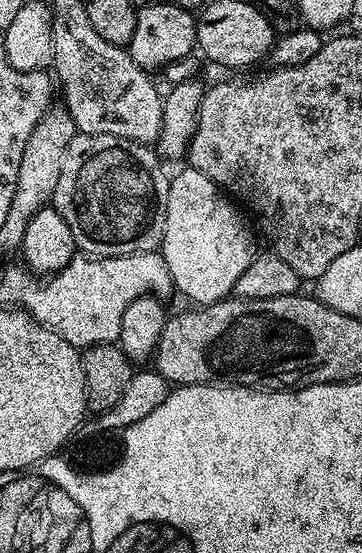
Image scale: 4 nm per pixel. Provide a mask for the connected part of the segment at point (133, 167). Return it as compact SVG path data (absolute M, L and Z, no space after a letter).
M77 132L73 136L66 148L62 176L58 176L58 188L54 188L50 206L51 209L60 213L62 220L66 220L66 224L70 227L70 232L74 235L77 251L81 255L93 258L117 258L127 254L147 254L155 251L161 245L164 236L164 225L166 224L167 194L170 178L168 174L164 175L164 170L160 165L162 165L162 162L158 157L157 151L151 145L143 142L135 142L129 138L114 136L113 134L82 134Z

